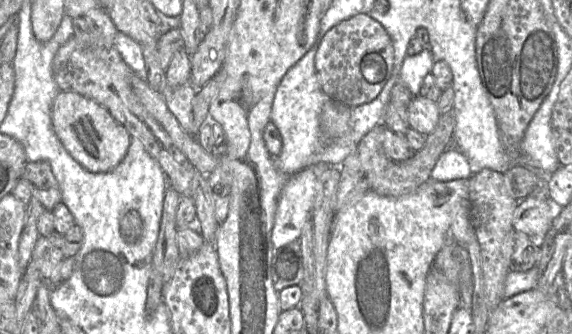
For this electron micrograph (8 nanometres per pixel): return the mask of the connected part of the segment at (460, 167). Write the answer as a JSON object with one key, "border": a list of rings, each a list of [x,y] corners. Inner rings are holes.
{"border":[[[451,147],[439,157],[432,169],[431,179],[448,182],[456,179],[470,179],[473,175],[467,157],[458,149]]]}

